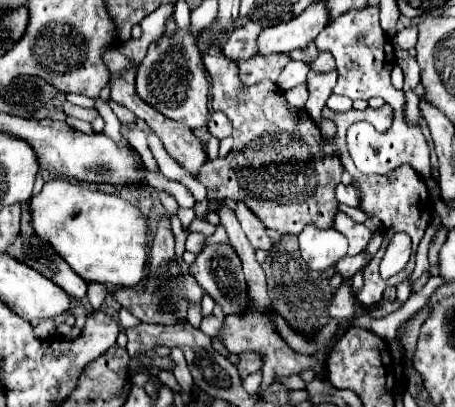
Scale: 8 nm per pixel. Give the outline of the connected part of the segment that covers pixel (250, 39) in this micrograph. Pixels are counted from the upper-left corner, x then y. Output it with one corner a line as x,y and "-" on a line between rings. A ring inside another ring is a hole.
247,21
241,27
235,27
231,37
223,45
223,55
227,59
231,59
233,63
239,63
243,59
249,59
251,55
257,55
257,51
255,51
255,35
259,35
259,31
263,27
265,27
263,23
253,23
253,21

